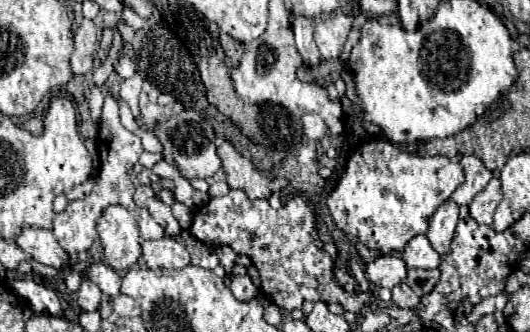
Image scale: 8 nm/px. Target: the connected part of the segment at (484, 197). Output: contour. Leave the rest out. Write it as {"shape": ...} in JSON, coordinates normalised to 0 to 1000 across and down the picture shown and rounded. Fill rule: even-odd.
{"shape":[[[934,521],[930,539],[923,545],[923,557],[908,581],[900,581],[896,599],[889,605],[889,617],[885,617],[889,654],[900,672],[926,678],[934,630],[945,611],[945,593],[949,593],[949,581],[945,581],[945,551],[942,551],[942,521]]]}

